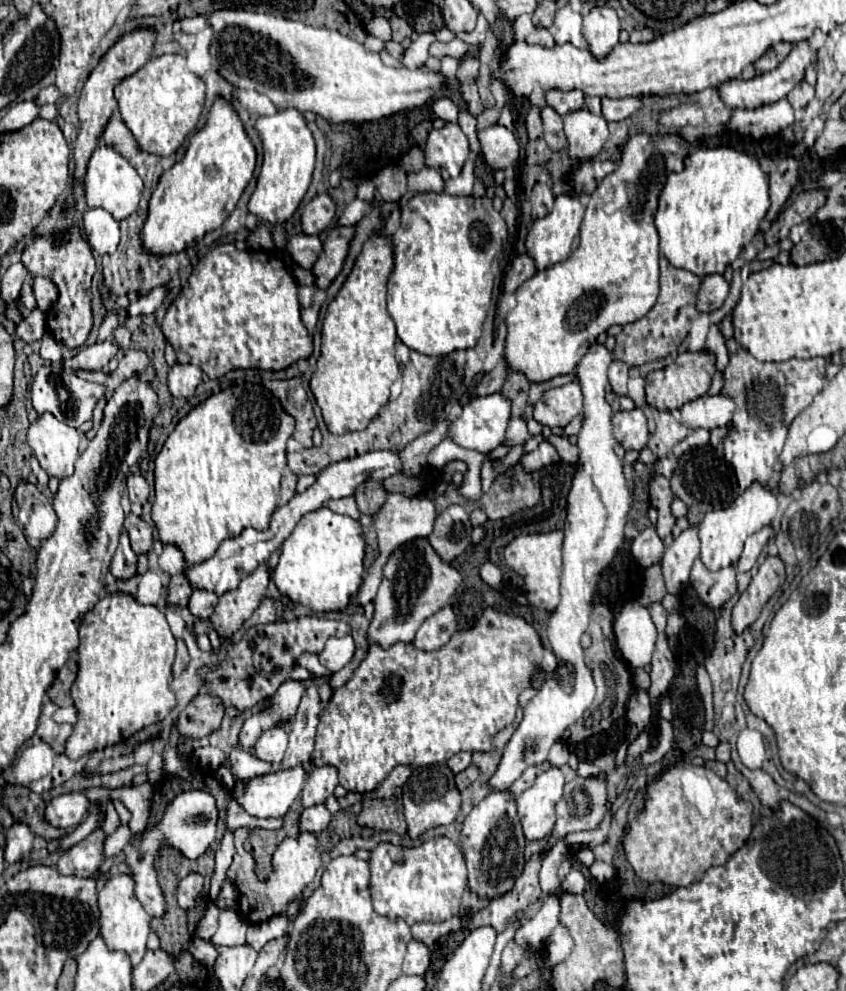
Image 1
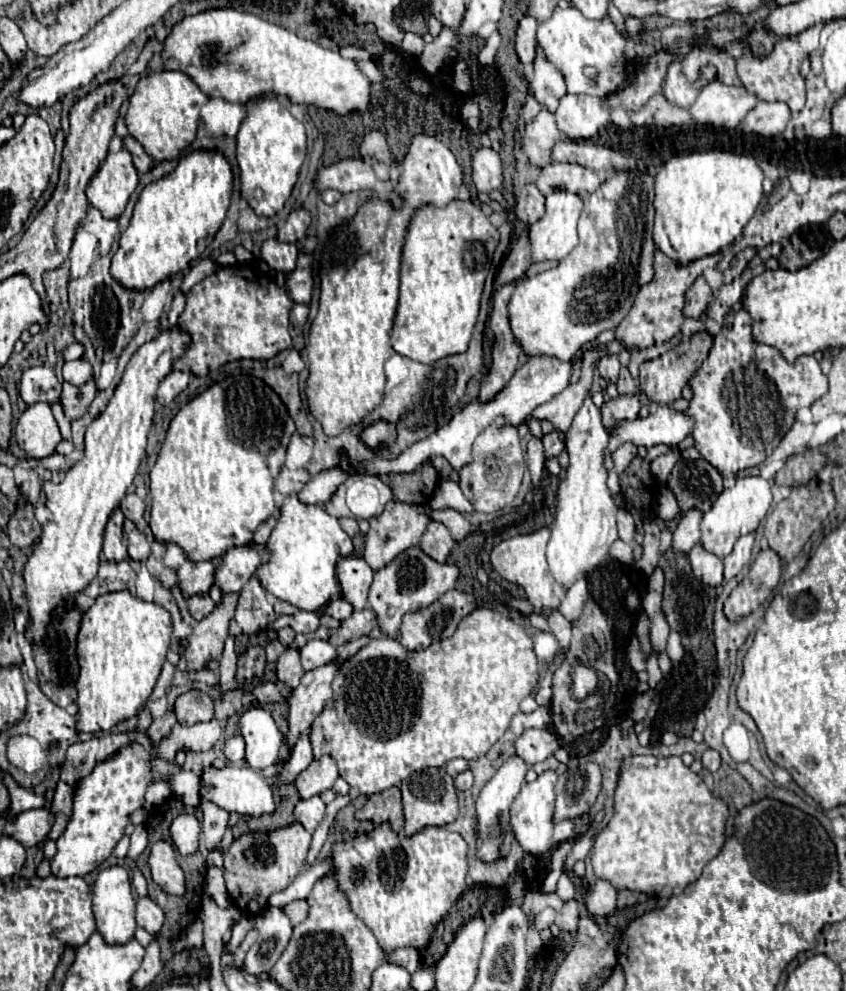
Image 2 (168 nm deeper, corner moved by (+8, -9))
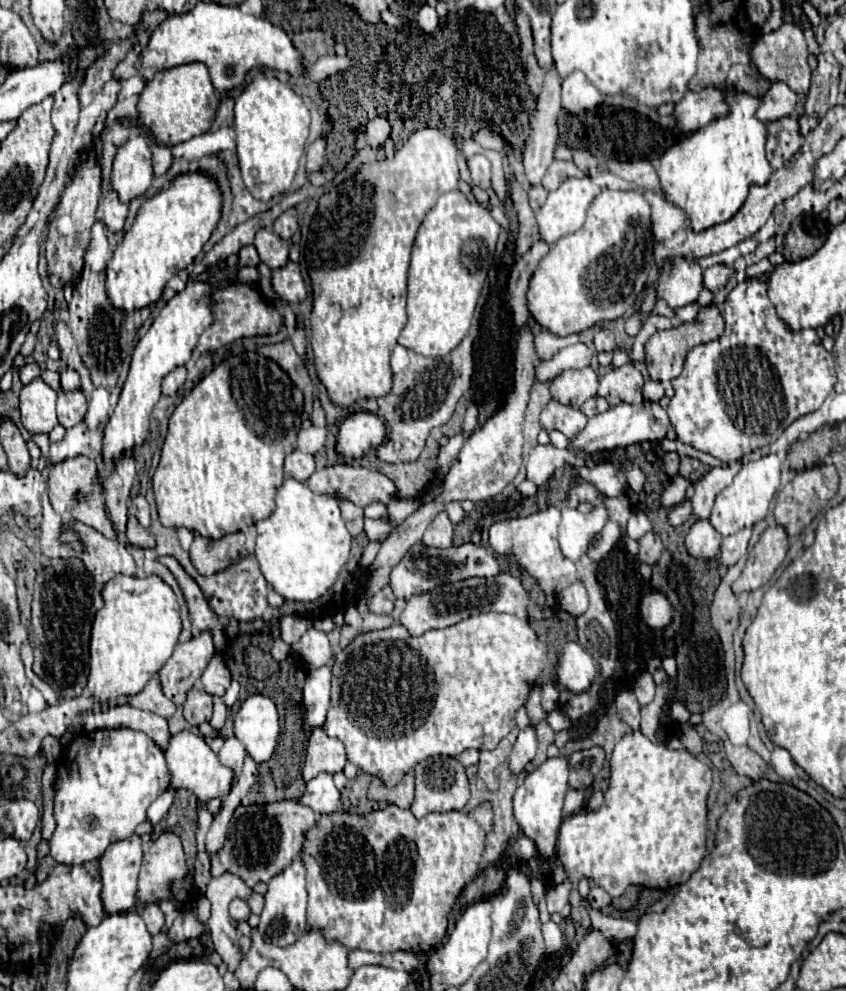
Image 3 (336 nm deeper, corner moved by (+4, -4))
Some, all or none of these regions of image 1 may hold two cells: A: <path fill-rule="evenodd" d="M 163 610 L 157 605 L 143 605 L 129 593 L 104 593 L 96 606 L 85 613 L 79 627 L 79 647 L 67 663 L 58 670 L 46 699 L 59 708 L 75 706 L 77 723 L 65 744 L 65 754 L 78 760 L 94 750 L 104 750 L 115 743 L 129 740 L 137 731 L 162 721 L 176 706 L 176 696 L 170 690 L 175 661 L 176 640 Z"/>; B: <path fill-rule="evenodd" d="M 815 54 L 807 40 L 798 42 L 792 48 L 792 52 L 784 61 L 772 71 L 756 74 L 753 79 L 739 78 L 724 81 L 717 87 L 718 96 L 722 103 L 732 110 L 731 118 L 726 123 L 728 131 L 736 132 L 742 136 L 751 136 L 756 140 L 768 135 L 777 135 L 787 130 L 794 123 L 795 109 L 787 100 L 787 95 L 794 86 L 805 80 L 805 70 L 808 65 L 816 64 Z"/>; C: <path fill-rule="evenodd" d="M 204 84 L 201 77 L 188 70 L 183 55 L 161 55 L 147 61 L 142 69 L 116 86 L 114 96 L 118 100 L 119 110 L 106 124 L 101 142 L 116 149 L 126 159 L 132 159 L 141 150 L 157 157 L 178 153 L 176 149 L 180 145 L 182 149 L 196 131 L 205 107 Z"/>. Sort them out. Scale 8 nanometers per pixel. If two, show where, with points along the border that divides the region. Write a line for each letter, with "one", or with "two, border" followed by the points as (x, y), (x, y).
A: two, border (77, 652), (77, 670), (75, 679), (70, 687), (70, 696), (74, 705)
B: two, border (786, 98), (779, 98), (774, 102), (761, 104), (756, 108), (735, 108), (732, 111)
C: two, border (118, 113), (129, 131), (141, 149)

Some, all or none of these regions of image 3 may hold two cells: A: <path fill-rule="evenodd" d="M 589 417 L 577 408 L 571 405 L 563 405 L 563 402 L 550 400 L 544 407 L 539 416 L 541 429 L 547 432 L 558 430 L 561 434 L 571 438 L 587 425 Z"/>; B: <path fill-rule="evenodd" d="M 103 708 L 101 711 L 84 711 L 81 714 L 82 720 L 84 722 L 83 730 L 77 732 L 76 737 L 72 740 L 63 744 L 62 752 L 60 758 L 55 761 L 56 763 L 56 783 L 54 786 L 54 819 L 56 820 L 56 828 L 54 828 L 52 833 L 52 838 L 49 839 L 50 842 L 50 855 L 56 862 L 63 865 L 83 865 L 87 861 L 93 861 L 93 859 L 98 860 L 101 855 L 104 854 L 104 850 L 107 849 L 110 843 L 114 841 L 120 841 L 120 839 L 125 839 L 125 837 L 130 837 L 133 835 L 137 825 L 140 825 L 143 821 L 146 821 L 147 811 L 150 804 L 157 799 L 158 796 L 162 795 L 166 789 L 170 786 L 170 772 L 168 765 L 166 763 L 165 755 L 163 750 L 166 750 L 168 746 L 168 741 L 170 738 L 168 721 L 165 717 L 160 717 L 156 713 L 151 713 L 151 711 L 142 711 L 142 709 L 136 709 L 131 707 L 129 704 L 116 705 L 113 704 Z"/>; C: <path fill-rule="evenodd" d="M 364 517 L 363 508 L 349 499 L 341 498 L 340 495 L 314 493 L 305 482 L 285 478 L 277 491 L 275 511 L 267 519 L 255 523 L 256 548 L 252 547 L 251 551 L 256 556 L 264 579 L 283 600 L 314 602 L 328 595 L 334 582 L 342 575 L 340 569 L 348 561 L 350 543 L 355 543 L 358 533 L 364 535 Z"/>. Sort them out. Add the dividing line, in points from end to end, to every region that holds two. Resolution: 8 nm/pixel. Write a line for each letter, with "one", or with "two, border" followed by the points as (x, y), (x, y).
A: one
B: two, border (83, 730), (113, 728), (123, 725), (145, 732), (162, 750)
C: two, border (333, 496), (345, 526), (354, 540)

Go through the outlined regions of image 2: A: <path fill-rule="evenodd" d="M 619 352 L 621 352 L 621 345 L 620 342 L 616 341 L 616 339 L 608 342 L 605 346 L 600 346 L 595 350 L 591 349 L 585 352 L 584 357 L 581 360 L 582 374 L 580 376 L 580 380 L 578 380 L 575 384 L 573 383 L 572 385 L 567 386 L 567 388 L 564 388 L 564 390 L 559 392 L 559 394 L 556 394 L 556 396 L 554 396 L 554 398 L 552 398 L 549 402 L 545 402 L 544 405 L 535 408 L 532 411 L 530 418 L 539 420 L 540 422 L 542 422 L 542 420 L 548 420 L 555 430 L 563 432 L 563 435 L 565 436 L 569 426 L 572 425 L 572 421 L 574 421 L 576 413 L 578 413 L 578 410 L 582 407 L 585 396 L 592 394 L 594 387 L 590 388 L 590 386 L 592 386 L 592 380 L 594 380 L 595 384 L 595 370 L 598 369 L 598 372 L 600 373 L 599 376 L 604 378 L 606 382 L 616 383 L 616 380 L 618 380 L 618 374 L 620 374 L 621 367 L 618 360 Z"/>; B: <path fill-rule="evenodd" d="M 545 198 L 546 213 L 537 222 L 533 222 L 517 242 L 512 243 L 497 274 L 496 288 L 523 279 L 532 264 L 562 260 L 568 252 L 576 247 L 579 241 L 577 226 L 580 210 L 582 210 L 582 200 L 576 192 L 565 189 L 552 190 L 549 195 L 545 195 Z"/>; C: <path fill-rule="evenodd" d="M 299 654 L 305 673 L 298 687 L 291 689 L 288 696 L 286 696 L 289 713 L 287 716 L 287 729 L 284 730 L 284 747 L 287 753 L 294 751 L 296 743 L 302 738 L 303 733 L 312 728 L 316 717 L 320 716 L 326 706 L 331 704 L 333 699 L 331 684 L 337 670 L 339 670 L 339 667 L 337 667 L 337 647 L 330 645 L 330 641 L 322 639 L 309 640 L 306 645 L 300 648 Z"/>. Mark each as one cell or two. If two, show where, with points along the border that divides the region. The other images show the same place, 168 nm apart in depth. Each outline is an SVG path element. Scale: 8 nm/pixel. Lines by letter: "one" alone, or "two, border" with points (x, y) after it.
A: two, border (617, 355), (615, 353), (604, 354), (598, 359), (597, 368)
B: two, border (526, 232), (530, 246), (530, 261), (532, 263)
C: two, border (336, 661), (320, 667), (305, 671)

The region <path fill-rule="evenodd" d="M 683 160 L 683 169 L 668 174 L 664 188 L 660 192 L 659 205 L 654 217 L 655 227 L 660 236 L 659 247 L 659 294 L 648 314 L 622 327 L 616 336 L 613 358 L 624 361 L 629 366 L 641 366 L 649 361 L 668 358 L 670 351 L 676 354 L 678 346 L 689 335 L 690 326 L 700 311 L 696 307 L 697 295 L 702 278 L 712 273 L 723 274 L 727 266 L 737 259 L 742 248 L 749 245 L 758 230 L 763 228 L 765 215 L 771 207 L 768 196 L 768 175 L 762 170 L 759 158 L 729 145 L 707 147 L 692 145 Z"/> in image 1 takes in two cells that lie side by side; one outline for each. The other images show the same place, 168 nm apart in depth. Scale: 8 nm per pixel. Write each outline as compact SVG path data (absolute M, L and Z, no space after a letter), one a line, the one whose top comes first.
M692 145L683 160L683 169L668 174L660 192L659 205L654 217L655 227L660 236L661 254L666 256L673 267L685 269L698 277L712 273L723 274L727 266L737 259L742 248L749 245L758 230L763 228L765 215L771 207L768 196L768 175L762 170L759 158L729 145L707 147Z
M664 254L659 258L659 268L659 294L655 305L641 319L624 325L622 332L615 337L613 358L624 361L629 366L641 366L649 361L668 358L670 351L676 354L678 346L689 335L693 320L701 313L696 307L696 302L702 277L673 267Z

